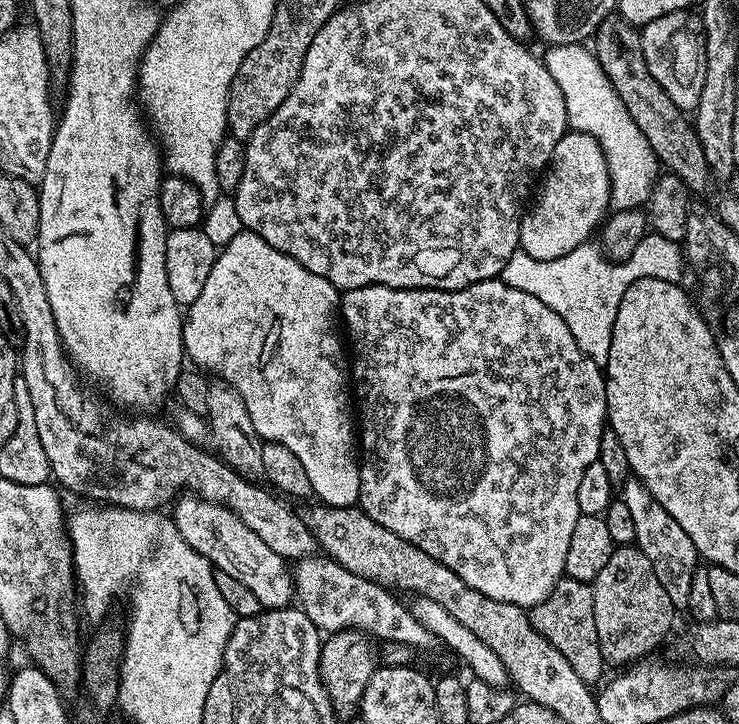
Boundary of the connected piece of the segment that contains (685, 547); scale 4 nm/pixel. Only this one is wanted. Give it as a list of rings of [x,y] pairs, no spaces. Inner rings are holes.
[[[630,476],[620,488],[620,499],[626,502],[633,517],[635,530],[634,544],[650,561],[658,582],[670,597],[670,602],[678,610],[685,609],[689,602],[693,574],[698,571],[700,555],[686,530],[671,518],[662,504],[654,499],[645,486],[636,477]]]

